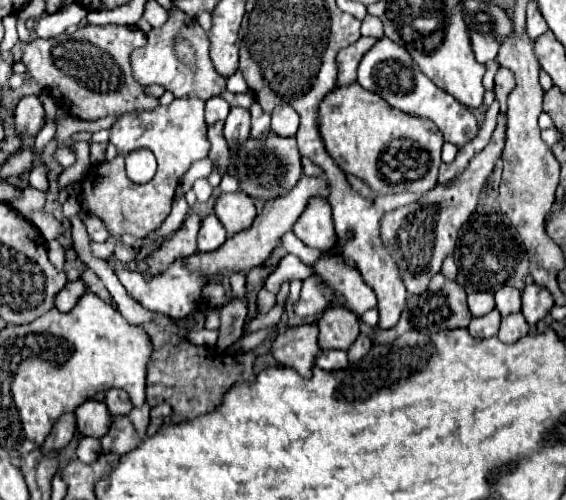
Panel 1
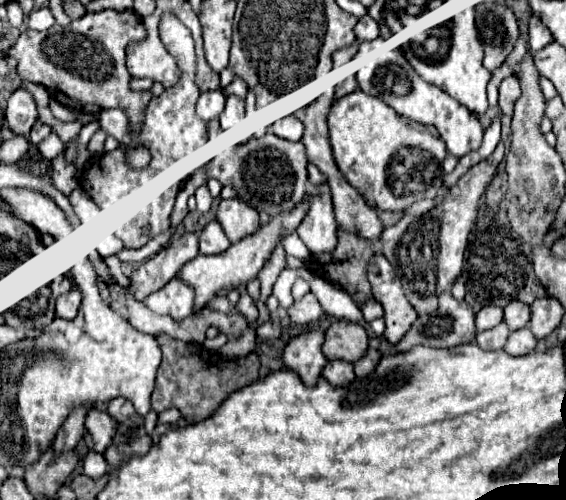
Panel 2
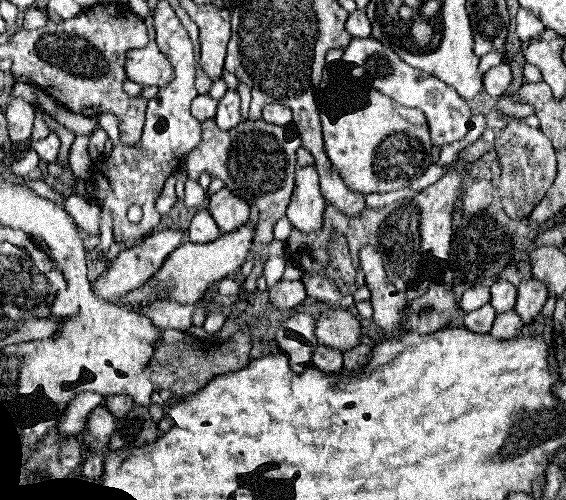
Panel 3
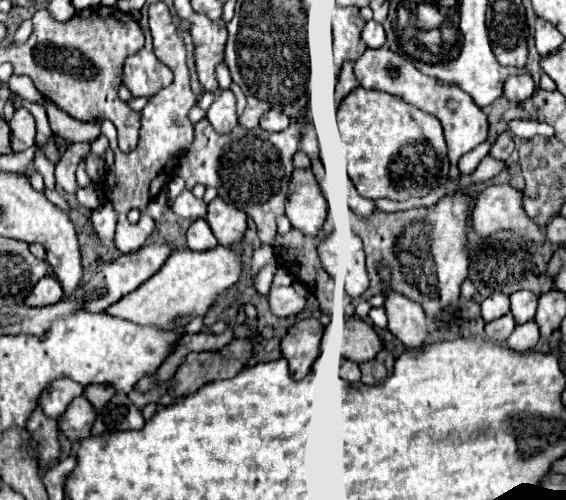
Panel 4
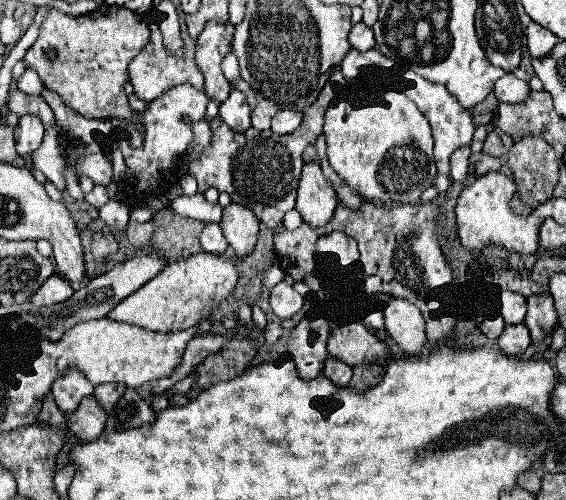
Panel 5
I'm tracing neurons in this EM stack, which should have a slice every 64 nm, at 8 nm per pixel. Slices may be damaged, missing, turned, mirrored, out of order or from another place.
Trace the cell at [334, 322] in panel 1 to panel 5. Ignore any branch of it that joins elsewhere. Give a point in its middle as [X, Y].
[354, 344]

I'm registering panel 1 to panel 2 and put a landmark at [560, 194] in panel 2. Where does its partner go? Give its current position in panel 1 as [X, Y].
[555, 186]

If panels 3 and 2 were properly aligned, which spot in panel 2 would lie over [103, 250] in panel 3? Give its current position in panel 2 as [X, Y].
[115, 266]

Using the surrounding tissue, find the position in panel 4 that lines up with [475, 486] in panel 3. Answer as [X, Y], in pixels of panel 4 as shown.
[488, 493]

